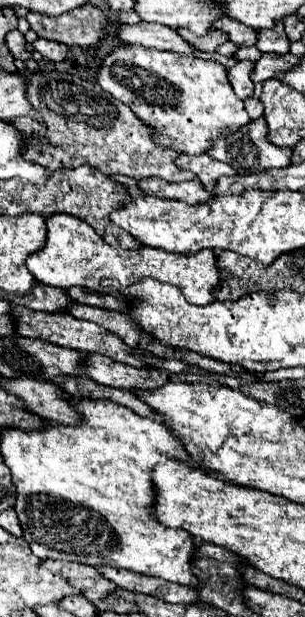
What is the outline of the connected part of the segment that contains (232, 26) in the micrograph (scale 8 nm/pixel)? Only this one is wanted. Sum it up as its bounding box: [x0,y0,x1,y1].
[214,17,256,47]

